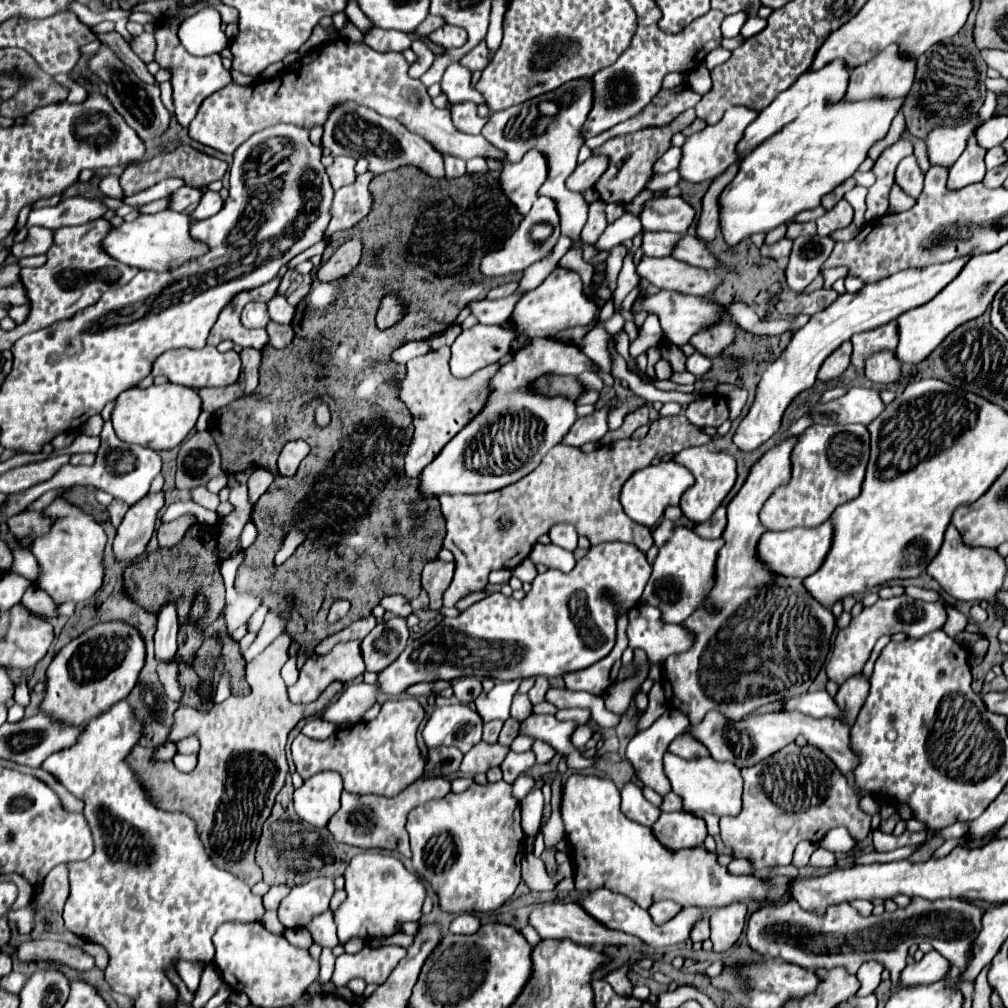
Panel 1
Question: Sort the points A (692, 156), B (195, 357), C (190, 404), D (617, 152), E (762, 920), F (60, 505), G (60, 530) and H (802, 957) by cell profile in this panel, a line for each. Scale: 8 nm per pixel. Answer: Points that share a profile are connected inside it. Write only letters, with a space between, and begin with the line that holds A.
A
B
C
D
E H
F G

